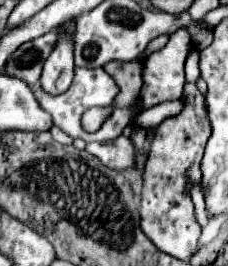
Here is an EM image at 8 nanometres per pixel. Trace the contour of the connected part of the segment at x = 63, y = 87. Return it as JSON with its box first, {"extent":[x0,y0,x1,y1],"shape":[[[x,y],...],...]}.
{"extent":[41,35,73,95],"shape":[[[69,35],[61,37],[61,43],[53,49],[53,55],[45,61],[41,73],[41,89],[49,95],[61,95],[71,87],[73,81],[73,43],[69,43]]]}

